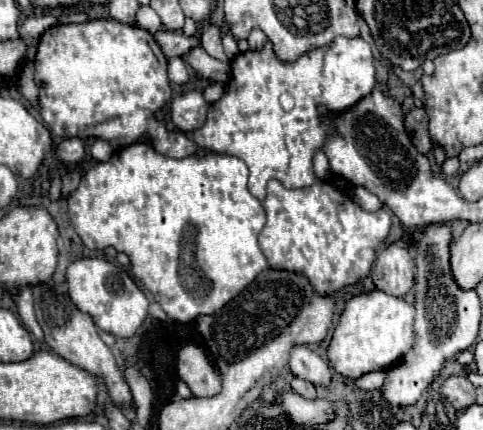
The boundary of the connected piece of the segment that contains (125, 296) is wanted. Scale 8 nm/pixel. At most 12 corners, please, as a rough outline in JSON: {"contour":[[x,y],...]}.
{"contour":[[74,260],[70,300],[94,324],[130,338],[150,302],[124,268]]}

